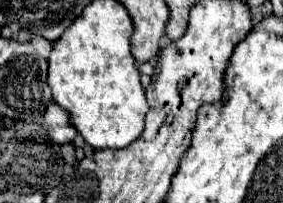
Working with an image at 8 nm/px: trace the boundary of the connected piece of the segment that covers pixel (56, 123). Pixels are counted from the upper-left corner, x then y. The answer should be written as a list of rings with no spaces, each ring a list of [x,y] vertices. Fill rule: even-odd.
[[[51,103],[51,107],[47,107],[45,115],[43,115],[43,127],[49,133],[49,137],[63,145],[63,143],[71,143],[79,133],[75,127],[71,127],[71,117],[69,113],[59,107],[57,103]]]

